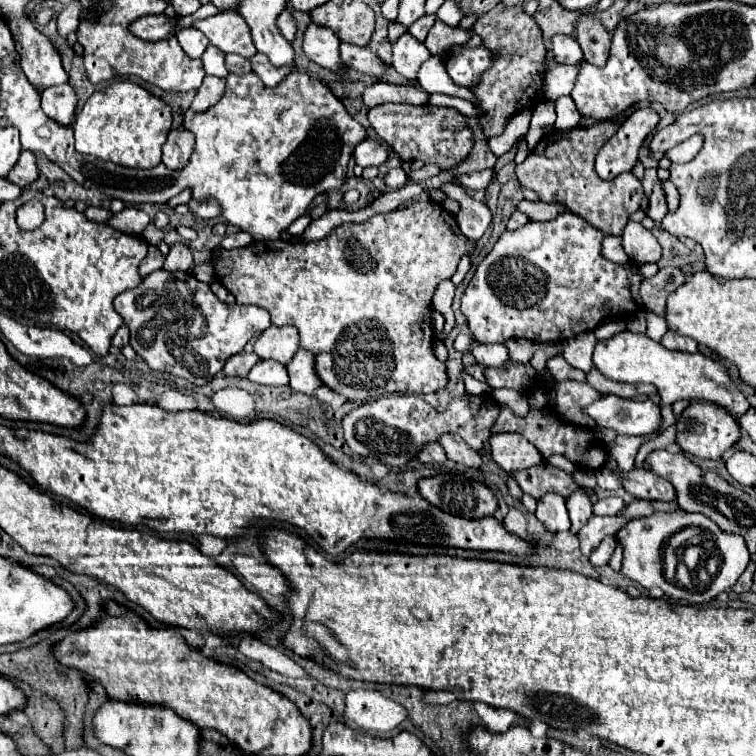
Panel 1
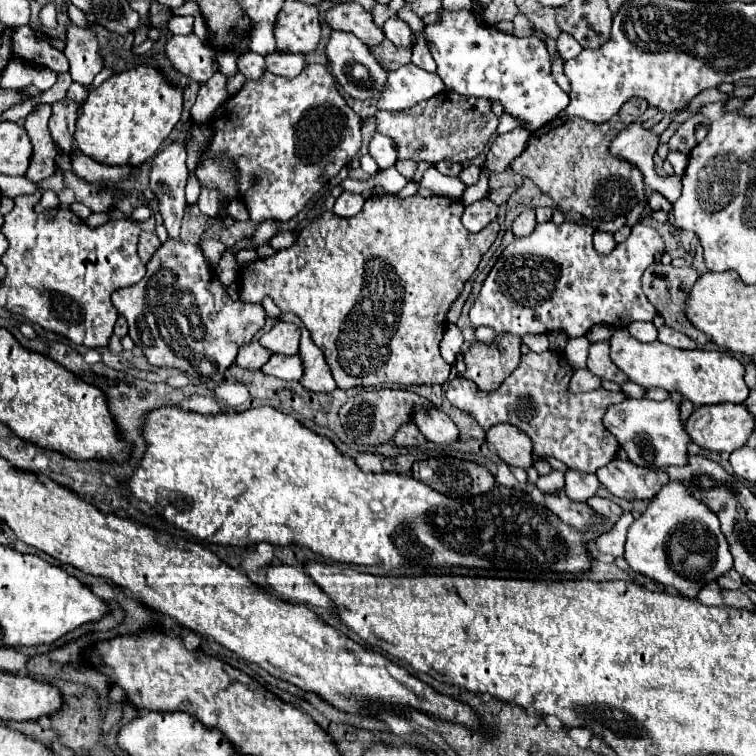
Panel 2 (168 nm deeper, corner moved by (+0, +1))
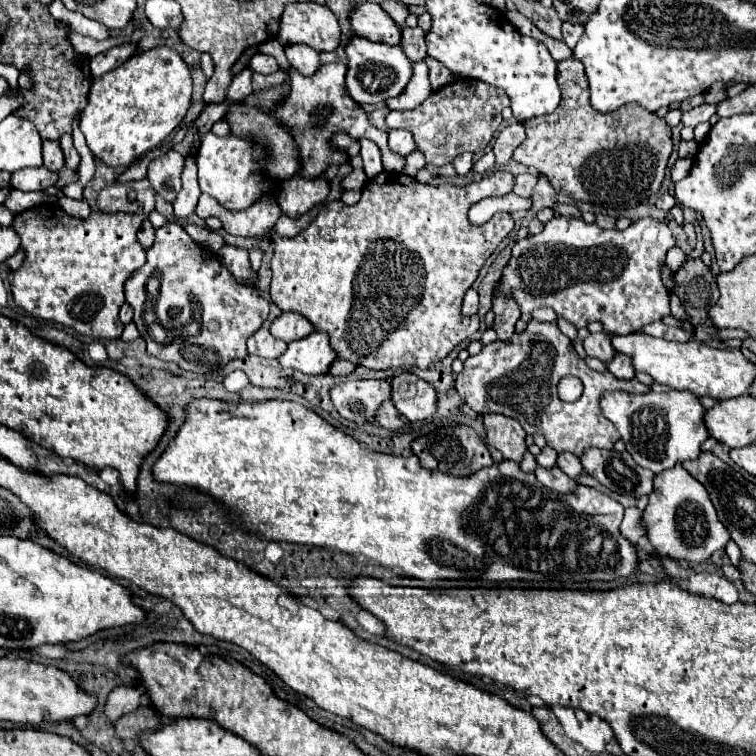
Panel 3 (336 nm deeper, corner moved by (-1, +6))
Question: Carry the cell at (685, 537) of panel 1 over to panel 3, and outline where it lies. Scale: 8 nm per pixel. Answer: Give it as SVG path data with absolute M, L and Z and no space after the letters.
M681 465L655 475L655 487L649 493L649 503L641 517L641 527L653 547L653 555L661 559L687 561L691 565L705 563L717 549L725 549L729 533L717 519L707 489L699 485Z

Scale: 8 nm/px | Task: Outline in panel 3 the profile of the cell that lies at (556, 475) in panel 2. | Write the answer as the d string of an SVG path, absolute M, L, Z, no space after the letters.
M545 447L539 455L537 455L537 465L543 469L551 469L557 467L557 453L551 447Z

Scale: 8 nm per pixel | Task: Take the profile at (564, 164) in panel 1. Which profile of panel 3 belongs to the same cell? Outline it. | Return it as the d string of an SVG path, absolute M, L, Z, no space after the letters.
M565 59L557 63L561 103L555 113L547 117L533 117L525 121L527 139L513 151L513 159L521 165L535 167L541 175L549 179L553 189L561 195L571 197L573 201L585 201L605 209L627 209L645 203L645 189L659 189L665 165L671 155L671 129L655 113L647 113L639 103L627 103L615 113L595 113L587 101L587 77L583 77L583 65L579 61Z

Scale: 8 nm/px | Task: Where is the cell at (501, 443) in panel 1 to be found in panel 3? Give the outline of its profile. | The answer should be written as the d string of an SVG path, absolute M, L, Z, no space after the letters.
M483 415L483 423L487 429L487 445L501 451L505 459L519 463L527 451L523 427L505 415Z

